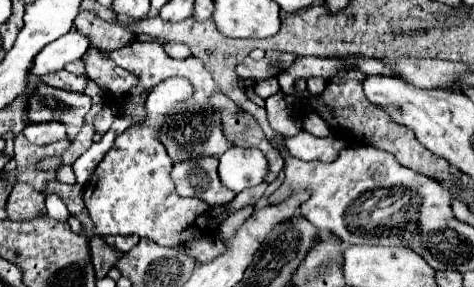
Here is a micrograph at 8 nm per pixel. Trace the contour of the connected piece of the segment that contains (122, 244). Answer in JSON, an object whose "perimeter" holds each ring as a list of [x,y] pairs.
{"perimeter":[[[132,234],[132,236],[102,236],[104,242],[108,242],[112,248],[116,248],[118,252],[128,252],[138,240],[140,236]]]}

